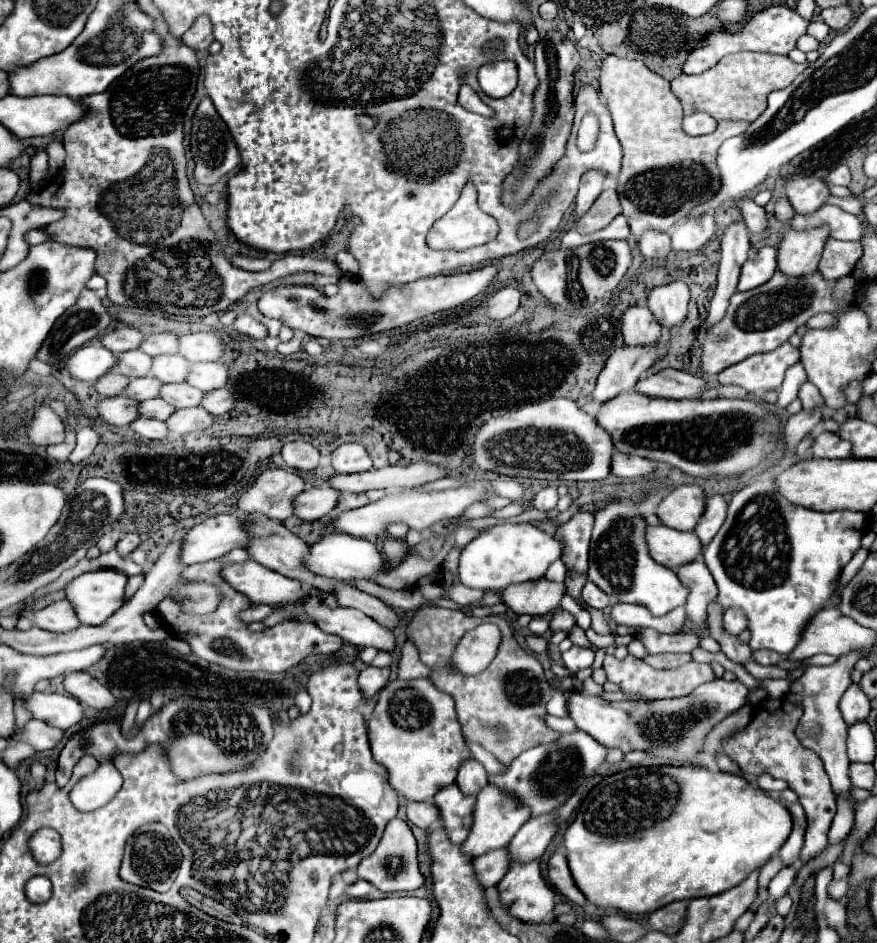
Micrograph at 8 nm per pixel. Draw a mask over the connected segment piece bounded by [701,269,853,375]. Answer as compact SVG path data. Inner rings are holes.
M779 269L775 275L745 293L735 293L731 297L727 315L723 317L721 325L713 327L713 333L707 335L703 345L703 357L701 367L707 375L717 375L723 369L731 367L733 363L739 363L755 353L767 353L789 341L789 337L797 331L797 327L805 325L809 317L817 313L843 313L845 309L853 307L849 301L833 297L833 287L837 281L825 279L819 271L801 275L801 277L789 277L781 273ZM713 337L719 337L717 343L713 343Z

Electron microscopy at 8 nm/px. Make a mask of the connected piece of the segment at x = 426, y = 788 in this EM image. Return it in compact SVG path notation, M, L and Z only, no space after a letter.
M393 679L377 695L377 705L367 723L373 759L389 773L391 787L409 801L433 801L433 795L451 785L463 761L471 759L461 737L455 699L439 691L431 679Z

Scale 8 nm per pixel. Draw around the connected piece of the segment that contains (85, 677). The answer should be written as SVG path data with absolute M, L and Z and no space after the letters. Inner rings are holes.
M75 671L67 673L65 677L65 689L77 697L81 703L97 709L97 711L109 711L117 705L117 699L113 693L101 685L91 673L87 671Z

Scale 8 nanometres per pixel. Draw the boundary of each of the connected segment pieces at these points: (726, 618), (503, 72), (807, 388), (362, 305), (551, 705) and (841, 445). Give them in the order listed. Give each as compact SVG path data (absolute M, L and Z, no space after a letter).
M727 609L723 615L723 629L729 635L739 635L741 631L747 629L745 625L745 615L739 609Z
M493 61L479 67L477 79L489 97L505 97L517 85L517 67L513 61Z
M805 381L801 387L799 387L799 399L803 403L803 409L813 409L815 405L823 403L823 397L819 393L819 389L811 383L811 381Z
M483 267L469 273L449 275L449 277L439 275L439 277L419 279L403 287L389 287L381 299L373 299L367 293L367 289L355 279L341 279L337 283L339 293L333 297L327 297L313 287L291 285L291 287L279 287L279 289L271 289L263 293L259 299L259 311L265 317L279 319L283 325L291 329L299 329L311 337L357 339L357 337L375 335L387 329L407 325L409 321L415 321L417 317L425 317L429 313L457 307L473 299L475 295L479 295L495 275L497 275L495 267Z
M560 691L554 692L549 702L546 704L547 713L556 717L568 716L566 699L562 697Z
M823 431L821 435L815 437L813 443L813 457L815 459L845 459L851 457L851 445L837 437L835 433Z

